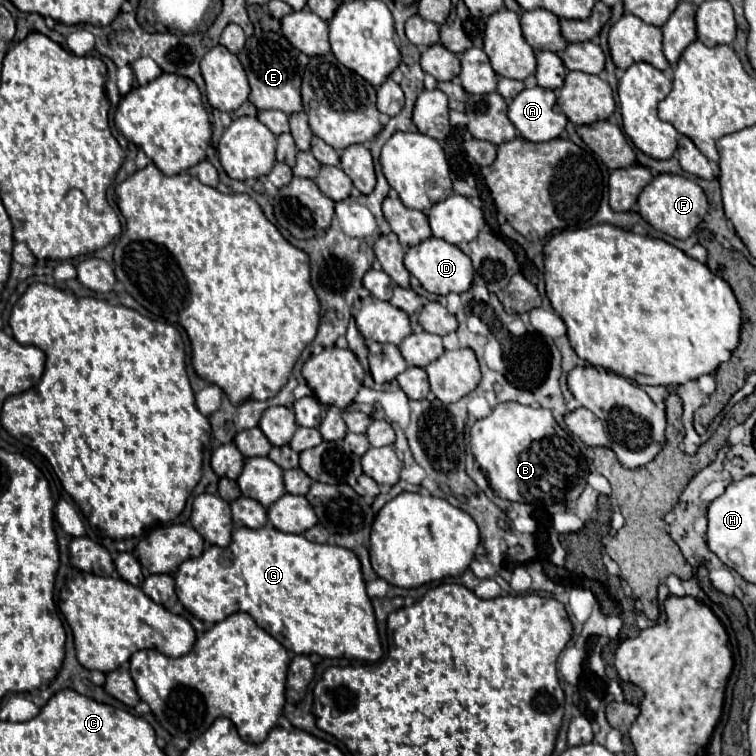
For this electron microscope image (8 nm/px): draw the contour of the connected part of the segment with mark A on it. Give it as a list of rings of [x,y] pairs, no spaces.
[[[543,87],[523,89],[509,103],[507,115],[515,125],[515,129],[527,141],[545,143],[557,139],[567,125],[567,117],[553,109],[555,101],[557,97],[551,89],[543,89]]]

